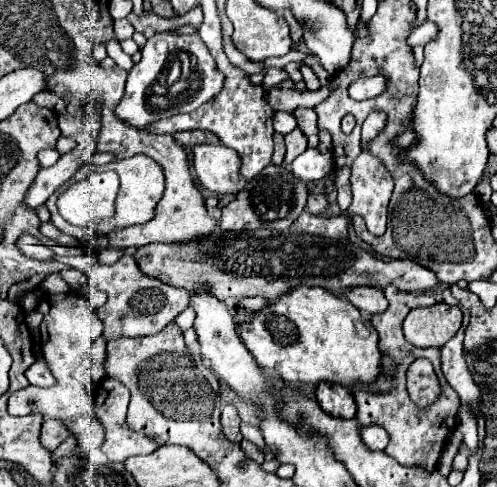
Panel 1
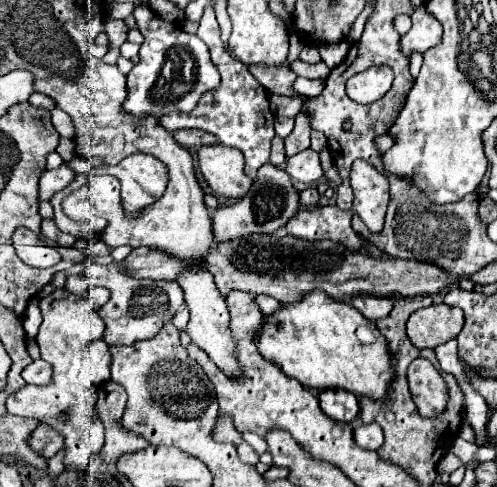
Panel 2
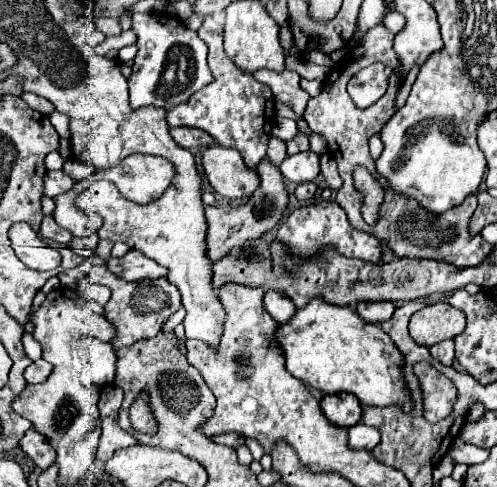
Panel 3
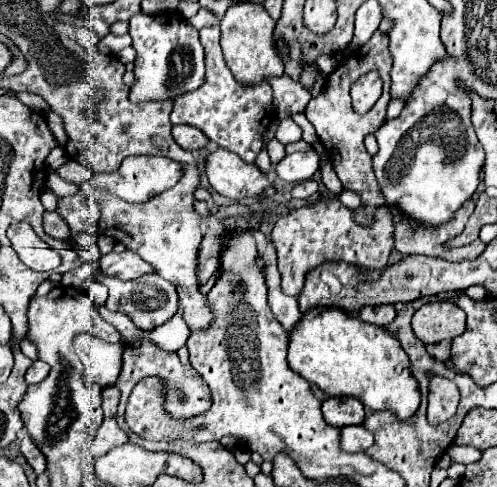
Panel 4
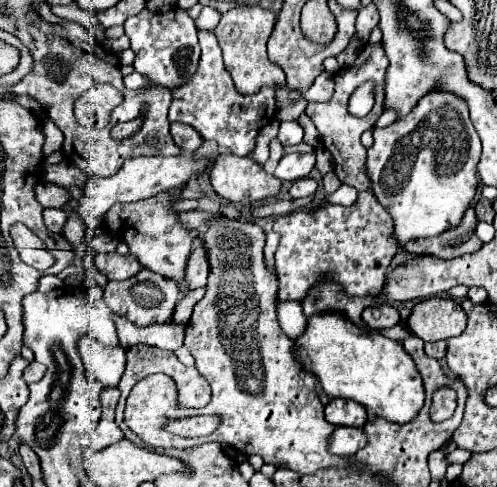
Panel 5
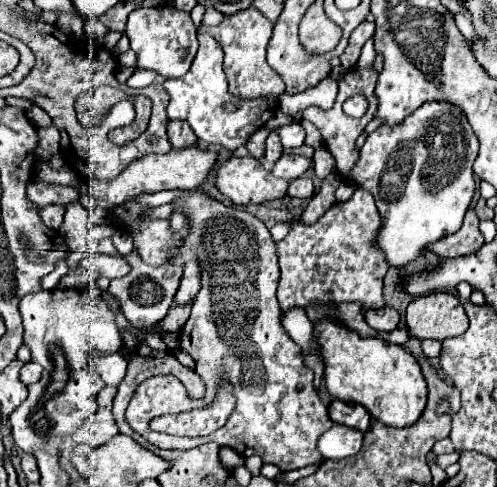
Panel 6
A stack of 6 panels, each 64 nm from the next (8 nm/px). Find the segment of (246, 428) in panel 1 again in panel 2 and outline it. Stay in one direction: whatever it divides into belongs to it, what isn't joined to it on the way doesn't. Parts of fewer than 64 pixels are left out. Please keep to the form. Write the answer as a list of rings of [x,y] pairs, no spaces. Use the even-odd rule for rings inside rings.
[[[244,432],[242,436],[244,436],[244,440],[246,440],[246,442],[248,442],[248,444],[258,452],[258,454],[264,454],[264,452],[268,450],[268,448],[266,448],[266,440],[264,440],[262,436],[252,434],[252,432],[250,432],[250,434],[248,434],[248,432]]]

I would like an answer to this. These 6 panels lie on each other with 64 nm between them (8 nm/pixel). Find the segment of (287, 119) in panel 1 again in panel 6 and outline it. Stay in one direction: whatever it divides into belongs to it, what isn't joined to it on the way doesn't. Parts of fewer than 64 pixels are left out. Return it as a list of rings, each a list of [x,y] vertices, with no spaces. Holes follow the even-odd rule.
[[[294,120],[294,122],[290,122],[290,124],[280,126],[280,128],[278,128],[278,136],[280,136],[284,148],[296,148],[296,146],[302,146],[302,144],[304,144],[306,132],[304,132],[302,124],[300,124],[298,120]]]

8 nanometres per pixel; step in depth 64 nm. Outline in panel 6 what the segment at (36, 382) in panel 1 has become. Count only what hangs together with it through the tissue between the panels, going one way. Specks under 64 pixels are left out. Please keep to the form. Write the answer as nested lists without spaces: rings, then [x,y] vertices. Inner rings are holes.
[[[28,362],[28,364],[24,364],[24,368],[20,370],[20,380],[24,382],[24,384],[32,384],[32,382],[38,382],[40,380],[40,376],[42,376],[42,366],[40,364],[36,364],[36,362]]]

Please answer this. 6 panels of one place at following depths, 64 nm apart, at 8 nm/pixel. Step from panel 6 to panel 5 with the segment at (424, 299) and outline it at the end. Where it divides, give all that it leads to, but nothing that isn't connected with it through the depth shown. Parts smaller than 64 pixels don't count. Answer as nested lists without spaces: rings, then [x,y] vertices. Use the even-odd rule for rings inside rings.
[[[430,298],[414,306],[408,328],[424,342],[446,340],[464,332],[466,312],[450,298]]]

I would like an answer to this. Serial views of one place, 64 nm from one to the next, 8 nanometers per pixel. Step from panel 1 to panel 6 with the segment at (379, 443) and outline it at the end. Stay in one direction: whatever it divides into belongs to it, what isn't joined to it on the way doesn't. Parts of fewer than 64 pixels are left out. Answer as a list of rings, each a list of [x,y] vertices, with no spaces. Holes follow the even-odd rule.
[[[334,424],[332,430],[324,432],[318,440],[318,450],[328,460],[342,460],[354,456],[362,448],[364,434],[356,428]]]

